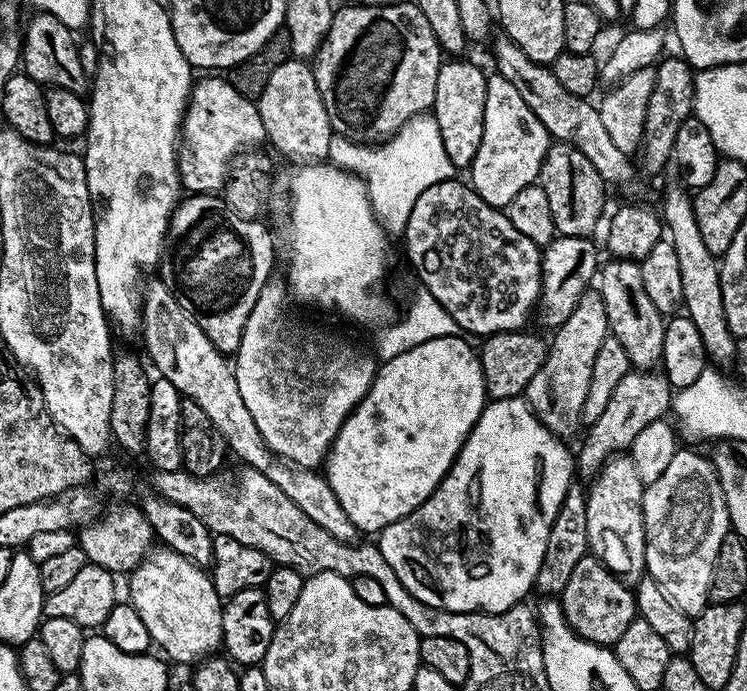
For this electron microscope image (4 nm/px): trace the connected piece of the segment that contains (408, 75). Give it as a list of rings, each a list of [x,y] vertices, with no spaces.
[[[352,2],[349,8],[344,8],[333,15],[330,30],[317,50],[314,63],[311,65],[314,78],[318,82],[318,94],[322,94],[322,102],[326,106],[326,114],[330,118],[330,126],[337,136],[347,136],[349,140],[357,142],[376,142],[395,134],[410,118],[427,113],[434,102],[434,90],[438,86],[438,70],[442,63],[442,49],[434,38],[434,30],[430,30],[430,22],[426,22],[426,14],[418,10],[414,2],[400,4],[394,2],[390,6],[362,6],[359,2]]]

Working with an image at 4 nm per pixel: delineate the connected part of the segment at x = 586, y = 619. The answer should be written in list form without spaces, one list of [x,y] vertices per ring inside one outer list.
[[[591,554],[584,556],[582,562],[578,562],[578,566],[574,566],[574,571],[570,574],[570,582],[566,582],[566,590],[560,592],[558,599],[564,611],[564,621],[582,639],[589,640],[592,644],[614,646],[618,642],[618,638],[622,638],[626,626],[630,626],[630,622],[637,619],[638,616],[633,589],[629,585],[623,584],[598,557]]]

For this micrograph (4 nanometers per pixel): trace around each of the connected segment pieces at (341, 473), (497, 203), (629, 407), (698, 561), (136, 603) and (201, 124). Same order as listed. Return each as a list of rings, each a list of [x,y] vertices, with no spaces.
[[[464,336],[430,338],[430,342],[422,342],[410,350],[398,354],[398,358],[390,358],[383,361],[377,367],[376,377],[372,379],[370,390],[364,395],[355,410],[350,413],[346,418],[346,422],[338,430],[338,434],[332,443],[332,448],[326,457],[326,475],[334,494],[338,494],[338,502],[342,502],[342,510],[346,510],[350,522],[354,522],[354,526],[361,533],[373,532],[373,534],[379,534],[384,531],[386,526],[390,526],[399,520],[404,520],[411,512],[418,510],[418,506],[422,506],[422,502],[426,502],[426,498],[430,498],[430,494],[434,494],[434,490],[440,485],[442,478],[449,472],[452,464],[456,461],[456,456],[460,453],[460,448],[463,446],[465,438],[472,433],[472,428],[476,425],[480,411],[484,409],[486,395],[480,357],[477,349],[475,347],[472,349],[467,342],[469,343]]]
[[[499,74],[488,76],[486,86],[486,114],[482,126],[482,143],[470,169],[472,189],[486,203],[495,208],[507,209],[510,198],[515,198],[526,186],[540,179],[540,167],[548,153],[550,137],[546,126],[538,122],[534,110],[522,102],[522,94],[514,90],[506,78]]]
[[[630,370],[618,386],[614,386],[614,394],[610,394],[610,402],[606,410],[587,429],[584,445],[578,452],[578,472],[587,478],[595,477],[600,467],[614,455],[631,449],[634,437],[650,422],[663,420],[669,415],[674,389],[660,370]]]
[[[678,450],[670,467],[658,482],[644,490],[644,529],[646,530],[646,572],[687,616],[699,616],[710,601],[710,578],[718,546],[730,531],[728,507],[718,482],[718,474],[707,455]]]
[[[160,546],[145,556],[127,580],[127,599],[142,618],[151,643],[160,647],[159,651],[169,661],[195,666],[221,647],[222,598],[214,590],[212,577],[205,569],[182,558],[182,554]]]
[[[208,74],[205,80],[197,79],[192,85],[192,93],[188,96],[188,106],[184,110],[184,122],[182,125],[182,147],[178,152],[178,159],[176,165],[180,171],[180,186],[185,193],[188,194],[216,194],[223,189],[224,180],[228,177],[228,167],[230,162],[235,158],[240,152],[247,152],[249,150],[255,149],[257,146],[263,145],[265,143],[266,137],[264,135],[264,127],[262,126],[262,118],[260,117],[260,110],[257,101],[250,96],[244,96],[237,90],[237,88],[232,85],[231,79],[222,77],[220,74]]]

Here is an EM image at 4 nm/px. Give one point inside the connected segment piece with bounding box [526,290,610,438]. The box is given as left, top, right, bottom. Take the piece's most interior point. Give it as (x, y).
(557, 392)

